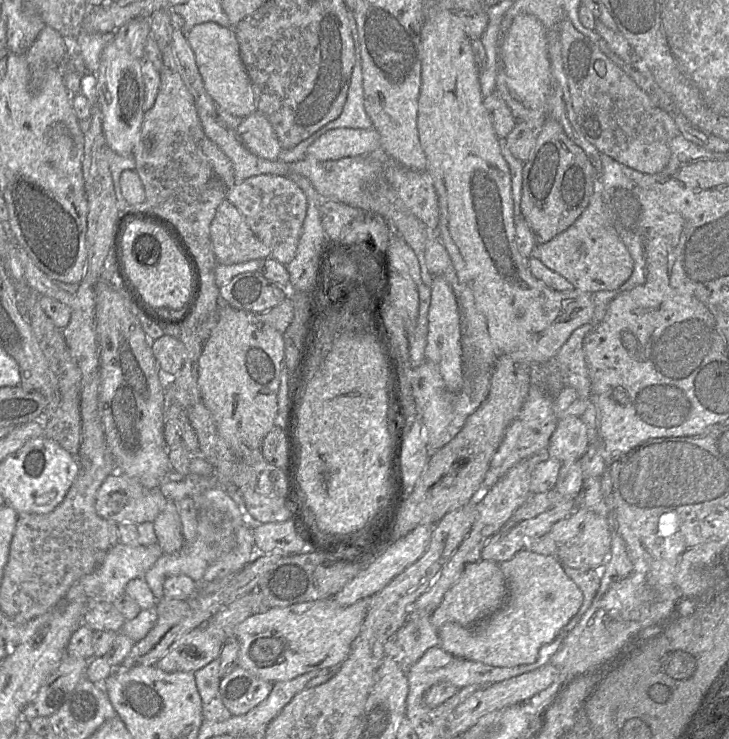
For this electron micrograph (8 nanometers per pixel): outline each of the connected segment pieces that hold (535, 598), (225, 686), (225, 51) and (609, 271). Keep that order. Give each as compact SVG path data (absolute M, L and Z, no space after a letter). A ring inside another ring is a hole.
M521 549L512 558L498 564L507 583L508 596L506 604L473 627L463 627L452 621L444 623L437 629L439 646L455 657L495 667L513 667L533 663L539 648L550 643L576 615L583 601L582 592L566 576L562 564L554 556Z
M238 666L222 678L220 696L231 716L240 716L263 702L272 688L273 683Z
M205 22L195 25L185 37L194 52L205 89L215 104L242 119L255 112L255 96L251 80L241 60L233 28L223 27L215 22Z
M597 188L576 221L551 240L540 244L534 255L552 271L560 274L577 290L594 293L619 288L633 271L633 260L619 238Z

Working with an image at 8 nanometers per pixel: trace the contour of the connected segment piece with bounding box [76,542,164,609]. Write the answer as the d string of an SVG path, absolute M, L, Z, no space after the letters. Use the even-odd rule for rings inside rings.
M119 542L113 546L93 573L76 582L82 587L83 593L87 597L88 609L92 603L113 602L117 597L125 594L127 583L136 578L143 578L162 554L164 553L158 542L152 545L140 544L138 546L128 546Z

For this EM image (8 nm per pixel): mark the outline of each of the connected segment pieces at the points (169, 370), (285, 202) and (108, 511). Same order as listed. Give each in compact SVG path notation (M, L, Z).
M163 335L151 342L152 353L165 376L173 377L183 366L185 347L179 338Z
M261 174L235 183L228 189L226 199L238 209L256 237L270 249L271 258L284 265L294 259L307 211L307 198L297 184L284 176Z
M116 472L109 475L97 491L95 510L101 518L116 524L152 522L164 510L168 499L159 488L145 488L137 479Z

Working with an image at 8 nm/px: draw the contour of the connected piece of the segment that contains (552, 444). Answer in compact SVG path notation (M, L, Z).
M582 417L559 419L547 446L548 456L563 463L579 460L588 447L588 429Z

